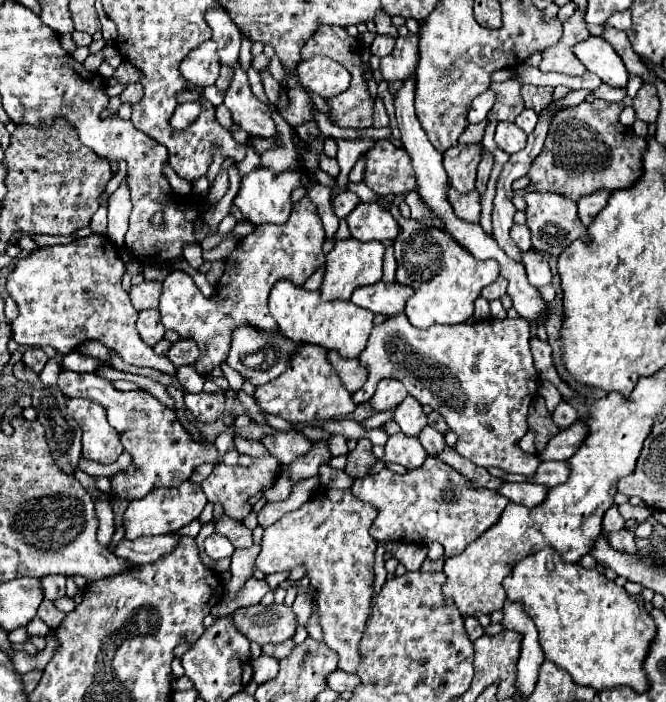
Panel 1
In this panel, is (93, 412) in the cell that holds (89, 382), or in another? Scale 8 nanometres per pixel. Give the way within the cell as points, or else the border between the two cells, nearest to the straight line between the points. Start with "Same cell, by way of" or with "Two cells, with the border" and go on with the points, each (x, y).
Two cells, with the border (68, 398), (88, 399), (102, 405), (107, 412), (107, 421), (119, 434), (124, 451)

